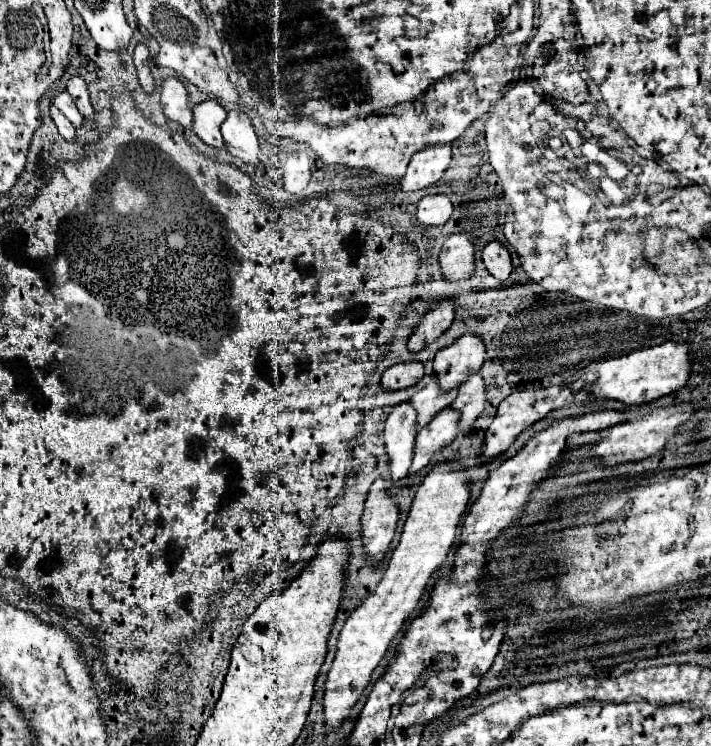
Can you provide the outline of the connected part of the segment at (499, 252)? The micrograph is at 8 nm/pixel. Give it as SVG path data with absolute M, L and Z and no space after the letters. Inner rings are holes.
M498 240L488 242L482 248L482 260L488 268L488 272L498 278L498 280L506 280L512 272L512 262L510 262L510 252L506 250L506 246Z

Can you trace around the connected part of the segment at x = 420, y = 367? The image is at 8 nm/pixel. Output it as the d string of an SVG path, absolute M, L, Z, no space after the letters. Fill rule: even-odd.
M400 362L382 374L382 386L386 390L396 390L396 388L406 388L416 384L424 376L424 364L422 362Z

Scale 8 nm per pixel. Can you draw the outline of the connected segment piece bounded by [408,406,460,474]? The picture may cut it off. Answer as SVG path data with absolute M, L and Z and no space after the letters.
M454 408L440 410L432 422L428 422L416 436L416 448L414 448L414 462L410 466L408 474L418 474L424 466L430 464L432 456L440 452L444 446L448 446L456 434L460 432L460 412Z

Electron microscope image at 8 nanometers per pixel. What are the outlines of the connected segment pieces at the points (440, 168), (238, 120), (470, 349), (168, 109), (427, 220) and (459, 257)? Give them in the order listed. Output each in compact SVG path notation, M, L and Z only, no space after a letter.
M432 144L416 152L408 164L404 178L400 180L402 190L412 192L436 184L442 178L444 170L448 168L450 156L452 144Z
M228 112L228 118L222 124L222 136L224 148L232 156L242 158L246 164L258 164L258 138L244 112Z
M466 332L464 336L456 338L434 356L434 372L440 378L440 386L444 390L460 386L470 372L480 370L484 358L486 346L478 334Z
M166 78L160 90L160 102L166 118L190 128L192 124L192 110L188 106L188 92L178 78Z
M428 194L418 202L416 218L424 226L440 226L452 216L452 202L446 194Z
M450 234L440 252L440 266L448 280L462 280L474 272L474 246L464 234Z

